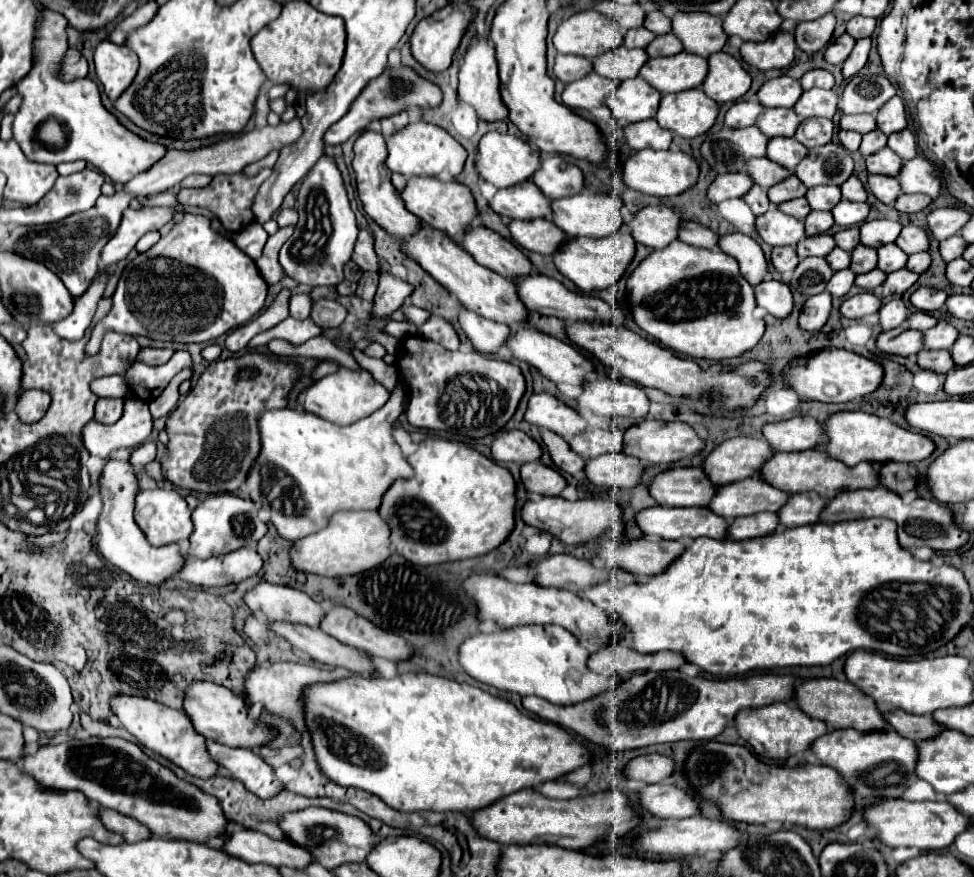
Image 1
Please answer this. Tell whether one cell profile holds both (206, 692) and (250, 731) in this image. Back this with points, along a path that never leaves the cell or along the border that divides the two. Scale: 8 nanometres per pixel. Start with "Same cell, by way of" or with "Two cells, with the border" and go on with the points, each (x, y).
Same cell, by way of (229, 720)

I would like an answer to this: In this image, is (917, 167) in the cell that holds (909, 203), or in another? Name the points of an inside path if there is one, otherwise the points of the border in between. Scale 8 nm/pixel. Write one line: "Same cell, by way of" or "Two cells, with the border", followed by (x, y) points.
Two cells, with the border (901, 192), (905, 192), (906, 194), (922, 193), (930, 196), (930, 198), (933, 199)

